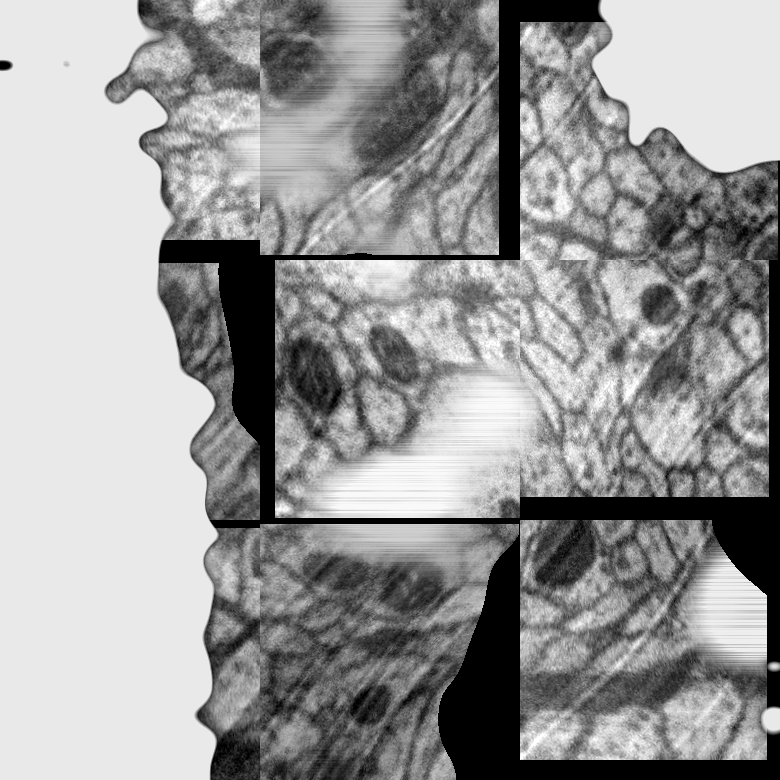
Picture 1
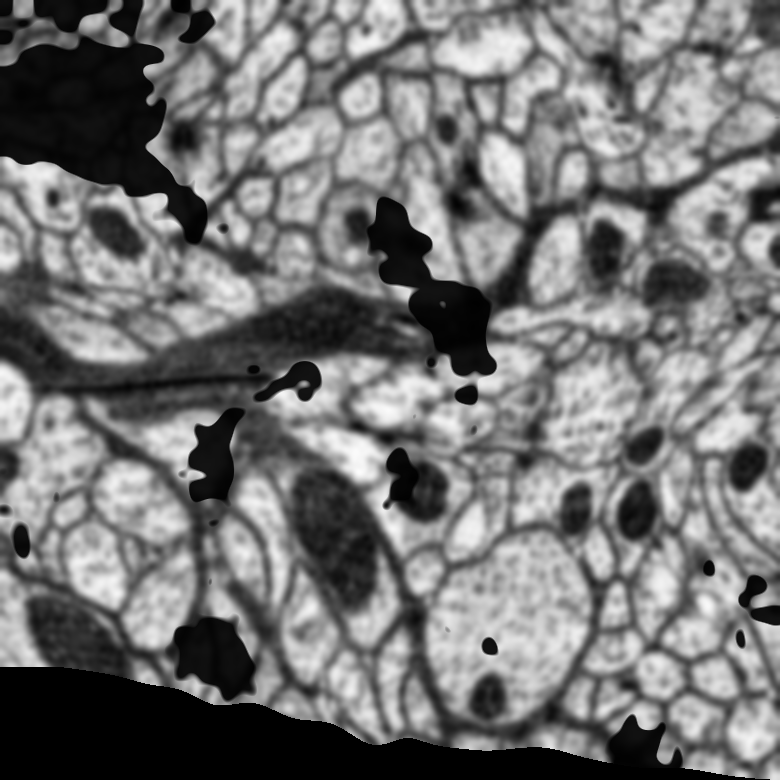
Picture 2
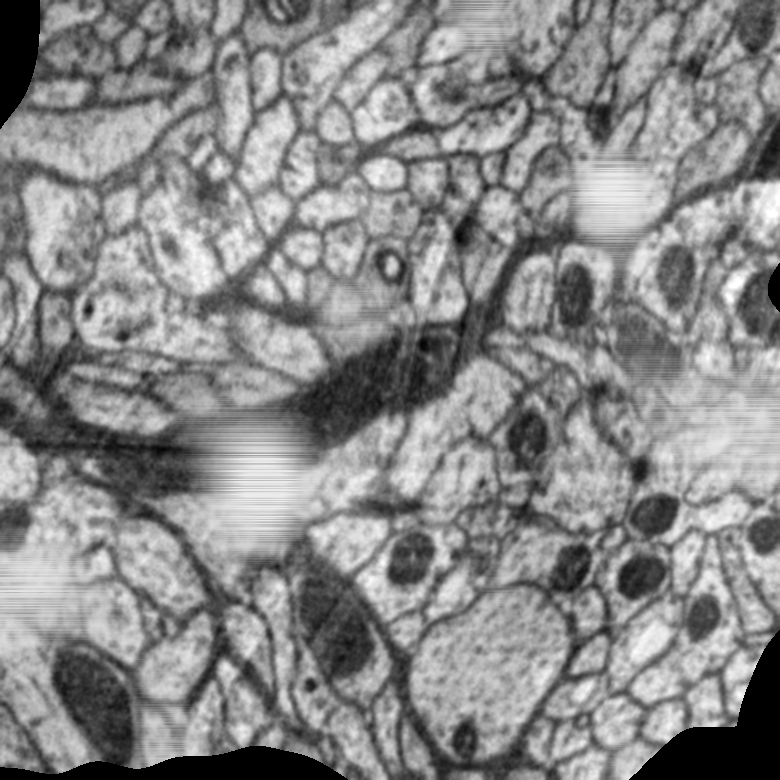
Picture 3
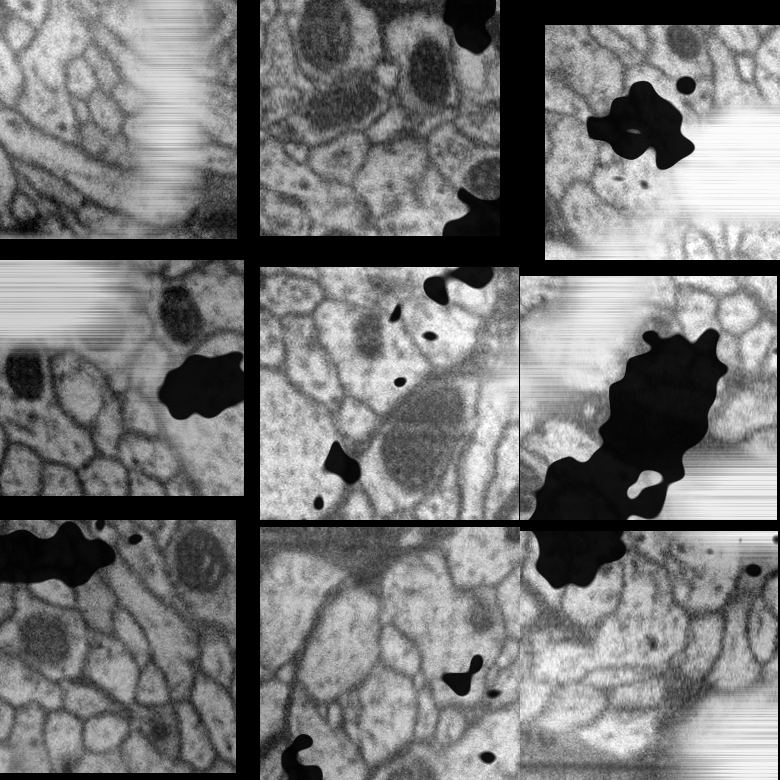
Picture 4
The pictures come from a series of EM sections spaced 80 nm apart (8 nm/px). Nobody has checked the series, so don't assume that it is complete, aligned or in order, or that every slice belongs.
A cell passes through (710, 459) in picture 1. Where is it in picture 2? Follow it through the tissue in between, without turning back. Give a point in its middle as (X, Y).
(412, 57)

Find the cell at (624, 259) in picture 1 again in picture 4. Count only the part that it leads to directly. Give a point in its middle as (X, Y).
(146, 765)

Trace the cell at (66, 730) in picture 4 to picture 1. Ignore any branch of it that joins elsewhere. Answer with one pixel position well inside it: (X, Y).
(748, 486)

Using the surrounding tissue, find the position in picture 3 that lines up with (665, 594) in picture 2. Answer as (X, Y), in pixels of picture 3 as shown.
(651, 643)

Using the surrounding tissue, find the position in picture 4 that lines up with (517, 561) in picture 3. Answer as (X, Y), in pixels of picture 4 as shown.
(239, 302)

